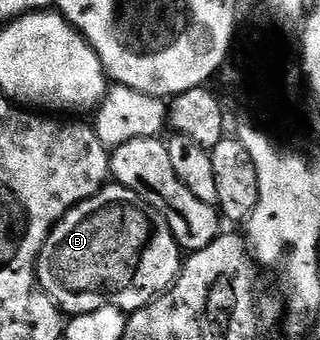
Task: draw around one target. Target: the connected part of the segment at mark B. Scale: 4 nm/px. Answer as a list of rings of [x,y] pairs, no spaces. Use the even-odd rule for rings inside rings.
[[[108,183],[51,226],[35,260],[35,280],[64,314],[112,305],[130,315],[171,288],[184,260],[169,223],[124,185]]]

